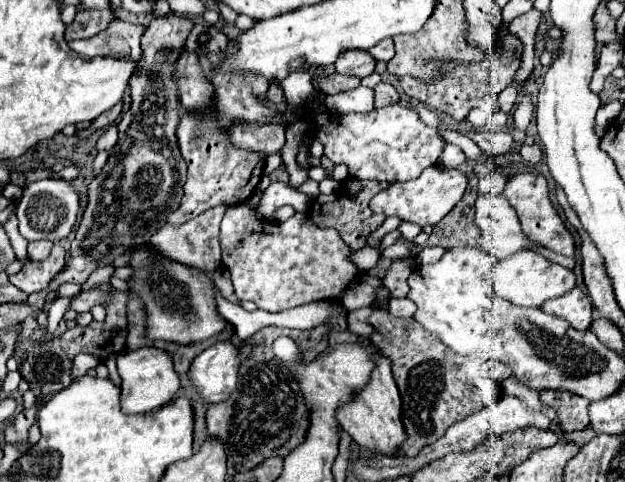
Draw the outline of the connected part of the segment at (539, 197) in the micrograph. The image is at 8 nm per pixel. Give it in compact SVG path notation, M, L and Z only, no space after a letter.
M529 171L517 173L517 175L507 179L507 185L505 185L501 195L505 195L505 199L517 211L521 227L523 227L523 231L525 231L525 235L529 239L541 243L543 247L547 247L547 249L551 249L555 253L575 257L575 239L569 233L569 229L565 227L565 223L561 221L559 213L555 211L555 207L553 207L553 203L549 199L549 185L547 185L547 179L543 175L529 173Z

